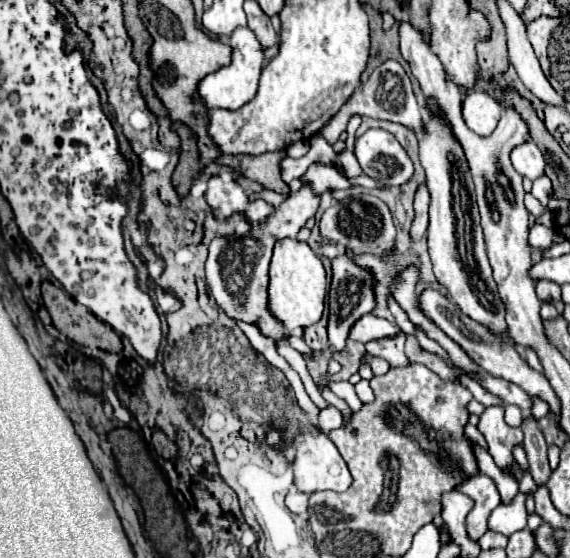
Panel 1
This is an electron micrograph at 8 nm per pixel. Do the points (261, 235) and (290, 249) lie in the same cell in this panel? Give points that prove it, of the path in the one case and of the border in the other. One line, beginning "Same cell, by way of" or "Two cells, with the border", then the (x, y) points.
Two cells, with the border (287, 329), (268, 310), (268, 270), (276, 240), (280, 238), (296, 239)

